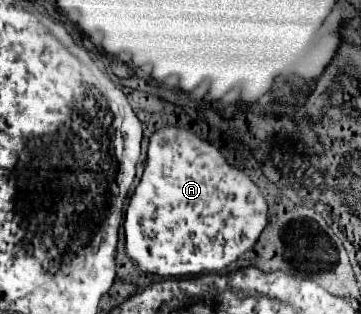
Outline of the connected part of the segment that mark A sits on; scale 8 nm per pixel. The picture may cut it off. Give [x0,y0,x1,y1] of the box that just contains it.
[124,126,268,278]

